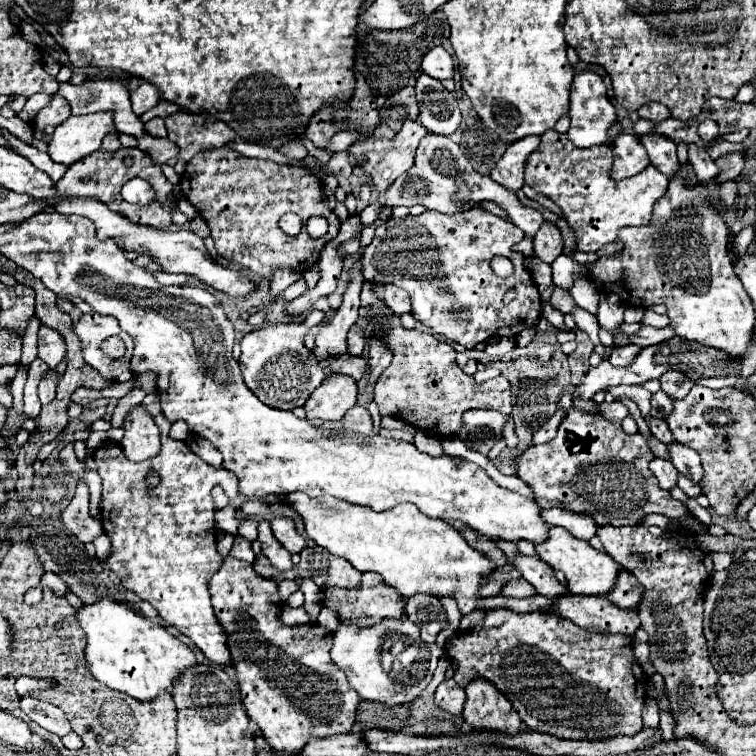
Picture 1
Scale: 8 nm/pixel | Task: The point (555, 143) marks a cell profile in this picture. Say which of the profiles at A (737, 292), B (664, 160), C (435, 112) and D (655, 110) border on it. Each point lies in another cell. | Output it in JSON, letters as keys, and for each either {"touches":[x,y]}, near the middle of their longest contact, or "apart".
{"A":{"touches":[651,216]},"B":{"touches":[660,171]},"C":"apart","D":"apart"}

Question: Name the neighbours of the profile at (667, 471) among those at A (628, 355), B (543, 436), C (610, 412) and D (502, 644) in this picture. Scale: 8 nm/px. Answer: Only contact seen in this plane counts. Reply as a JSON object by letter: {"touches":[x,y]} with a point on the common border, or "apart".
{"A":"apart","B":"apart","C":"apart","D":"apart"}

